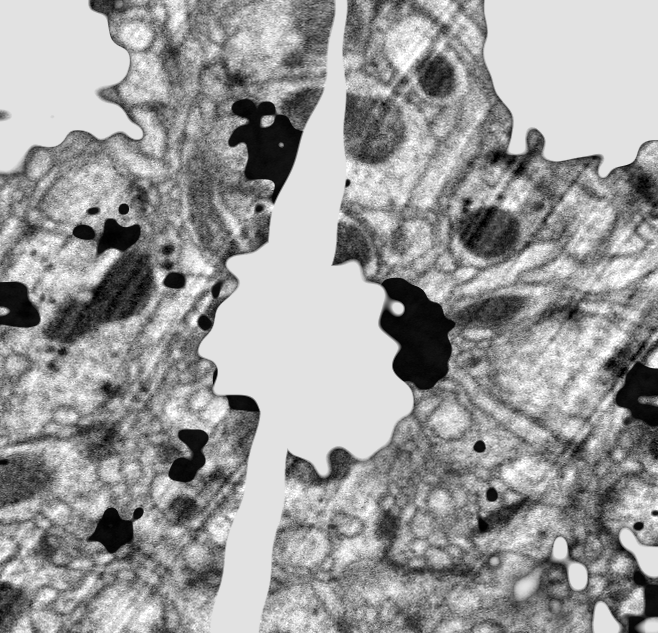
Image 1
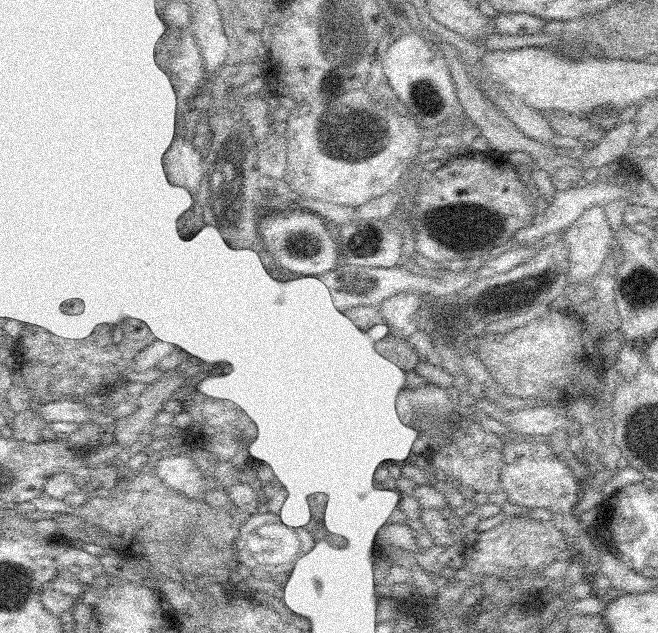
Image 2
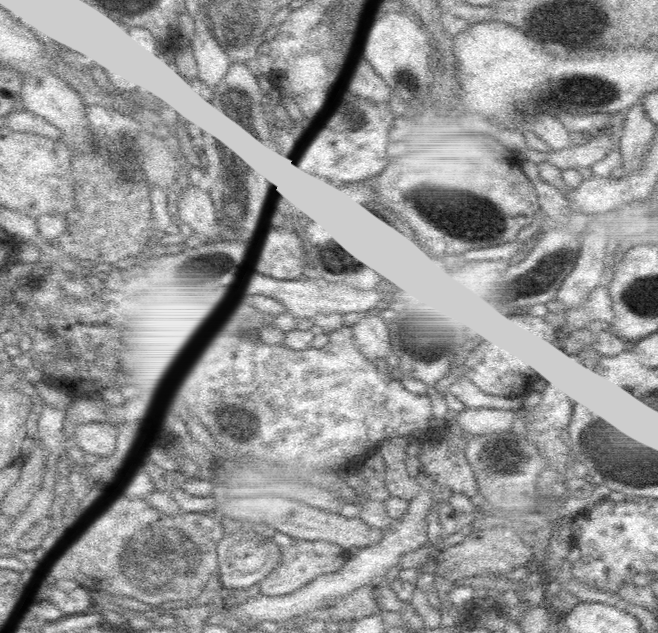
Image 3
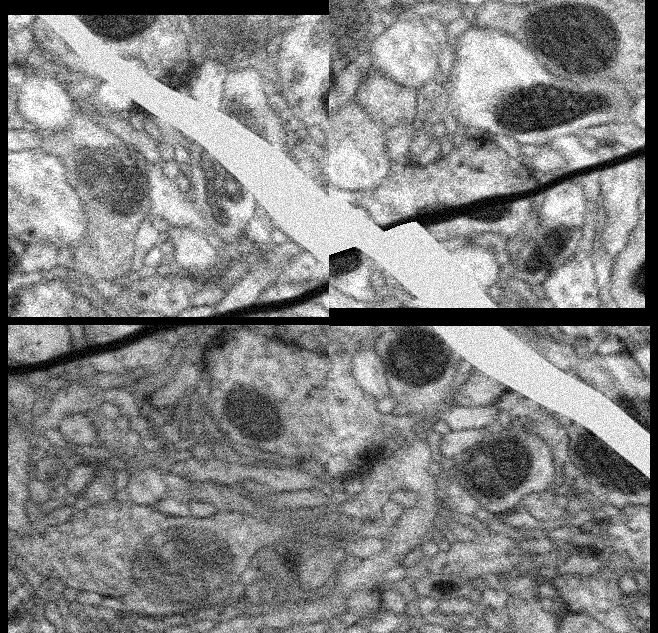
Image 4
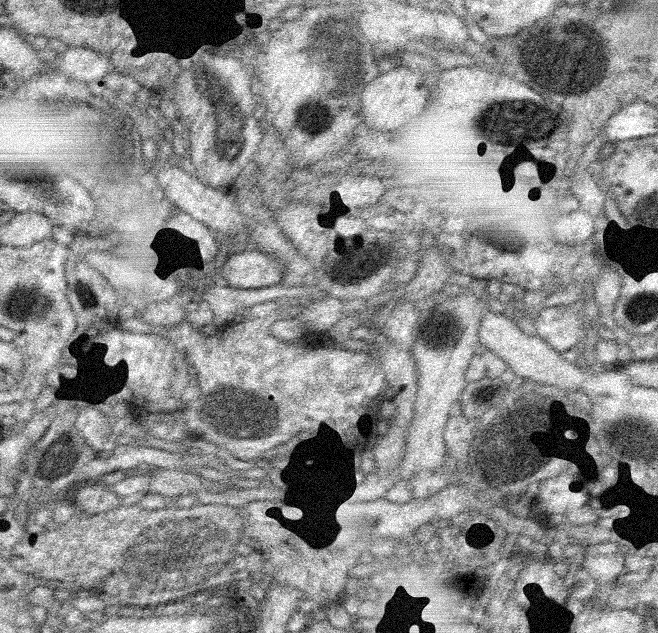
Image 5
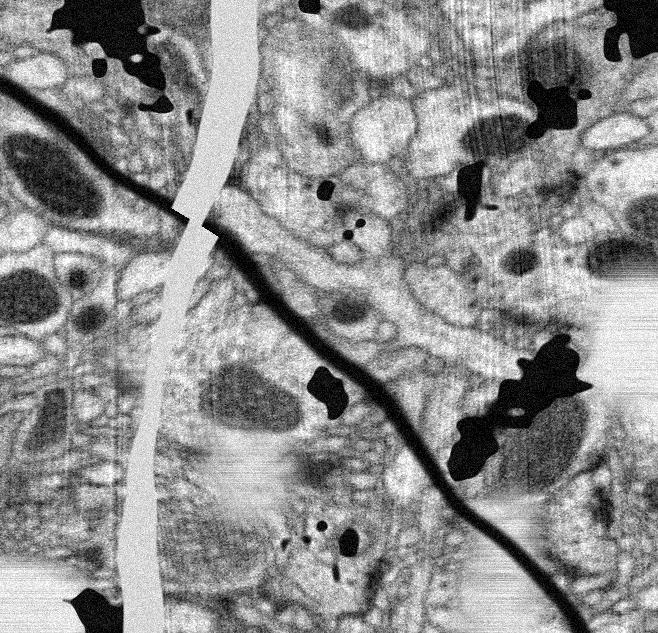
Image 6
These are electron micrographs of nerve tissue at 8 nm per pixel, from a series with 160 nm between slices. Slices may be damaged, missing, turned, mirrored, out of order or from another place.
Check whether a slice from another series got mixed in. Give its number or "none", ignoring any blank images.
none

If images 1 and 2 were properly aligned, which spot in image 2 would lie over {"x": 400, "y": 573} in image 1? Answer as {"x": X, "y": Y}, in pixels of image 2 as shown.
{"x": 390, "y": 582}

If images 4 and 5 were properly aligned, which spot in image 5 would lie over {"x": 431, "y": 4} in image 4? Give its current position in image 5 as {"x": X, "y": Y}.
{"x": 429, "y": 41}

